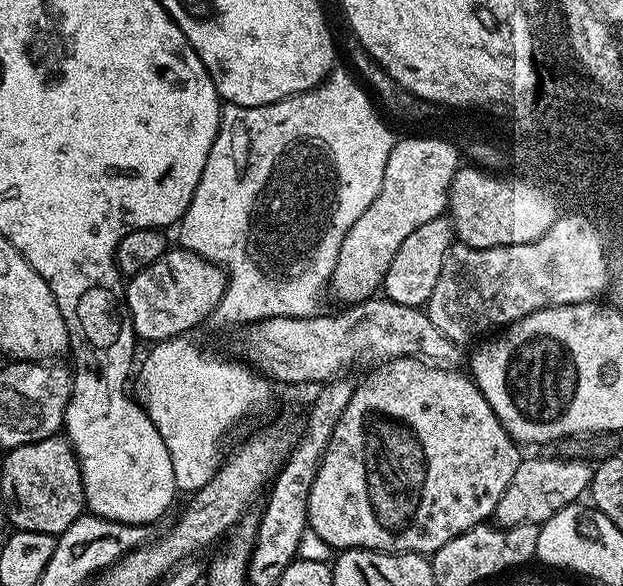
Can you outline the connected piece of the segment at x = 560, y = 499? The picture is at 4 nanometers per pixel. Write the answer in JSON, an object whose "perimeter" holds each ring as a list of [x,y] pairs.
{"perimeter":[[[529,456],[521,460],[518,471],[514,471],[514,479],[506,491],[502,491],[502,499],[498,499],[498,507],[494,514],[497,526],[511,527],[530,524],[537,527],[552,518],[562,507],[575,505],[580,497],[589,492],[592,484],[593,466],[583,459],[565,459],[555,457]]]}

